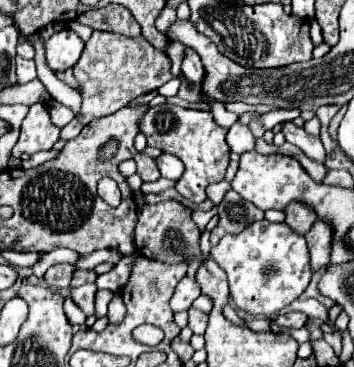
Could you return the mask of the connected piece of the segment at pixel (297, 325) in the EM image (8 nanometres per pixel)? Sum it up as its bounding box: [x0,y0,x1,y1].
[275,313,307,329]

